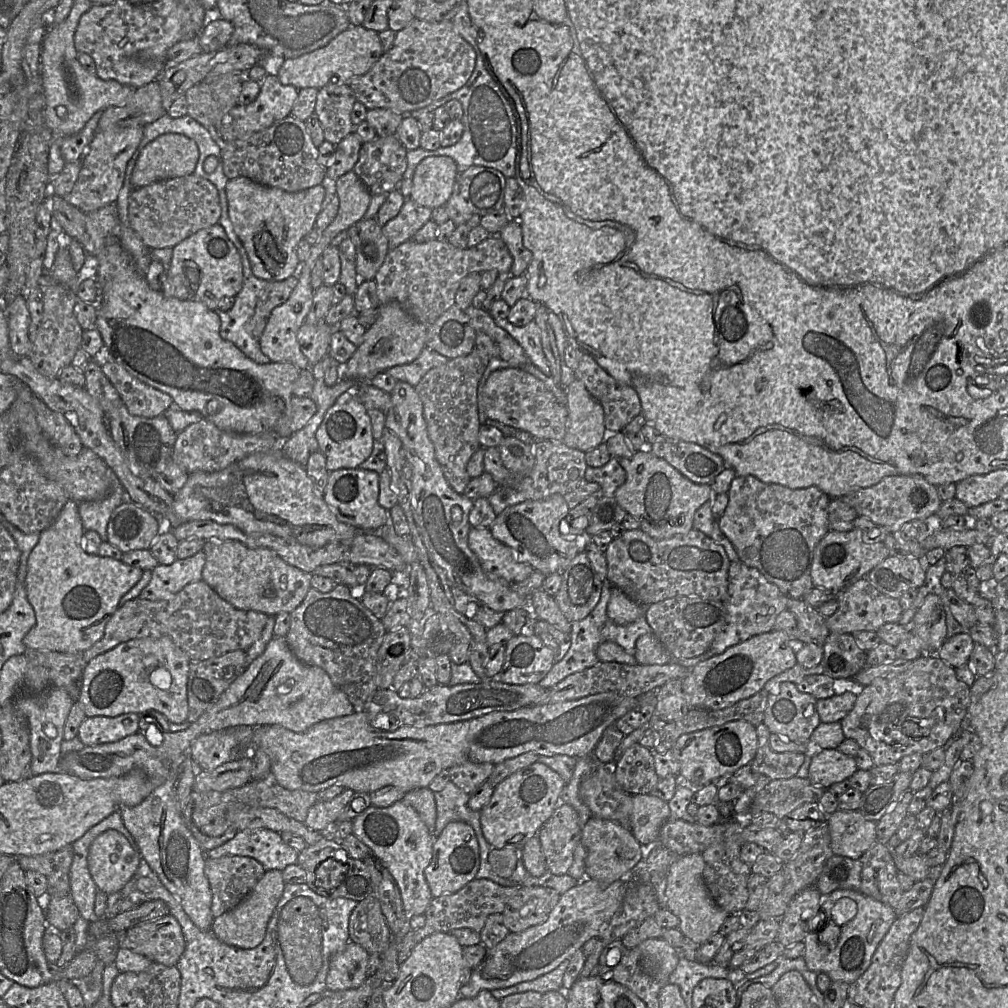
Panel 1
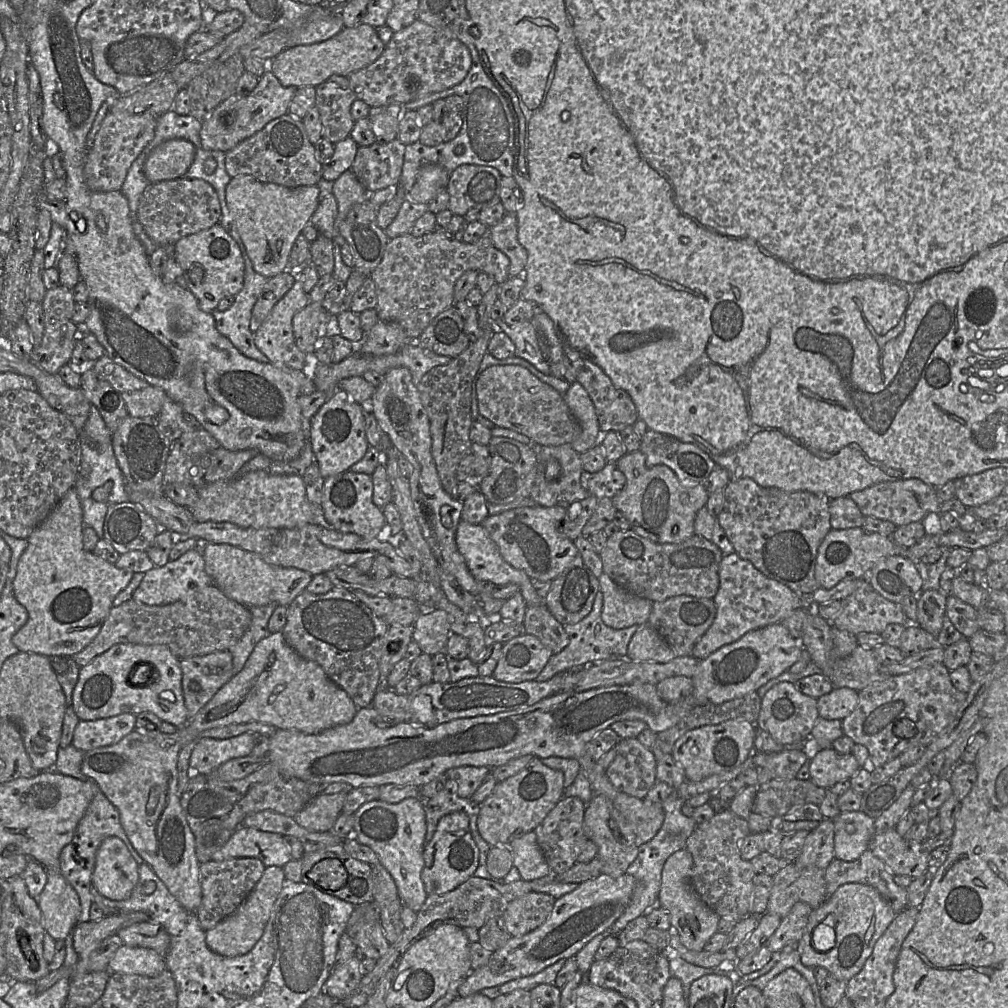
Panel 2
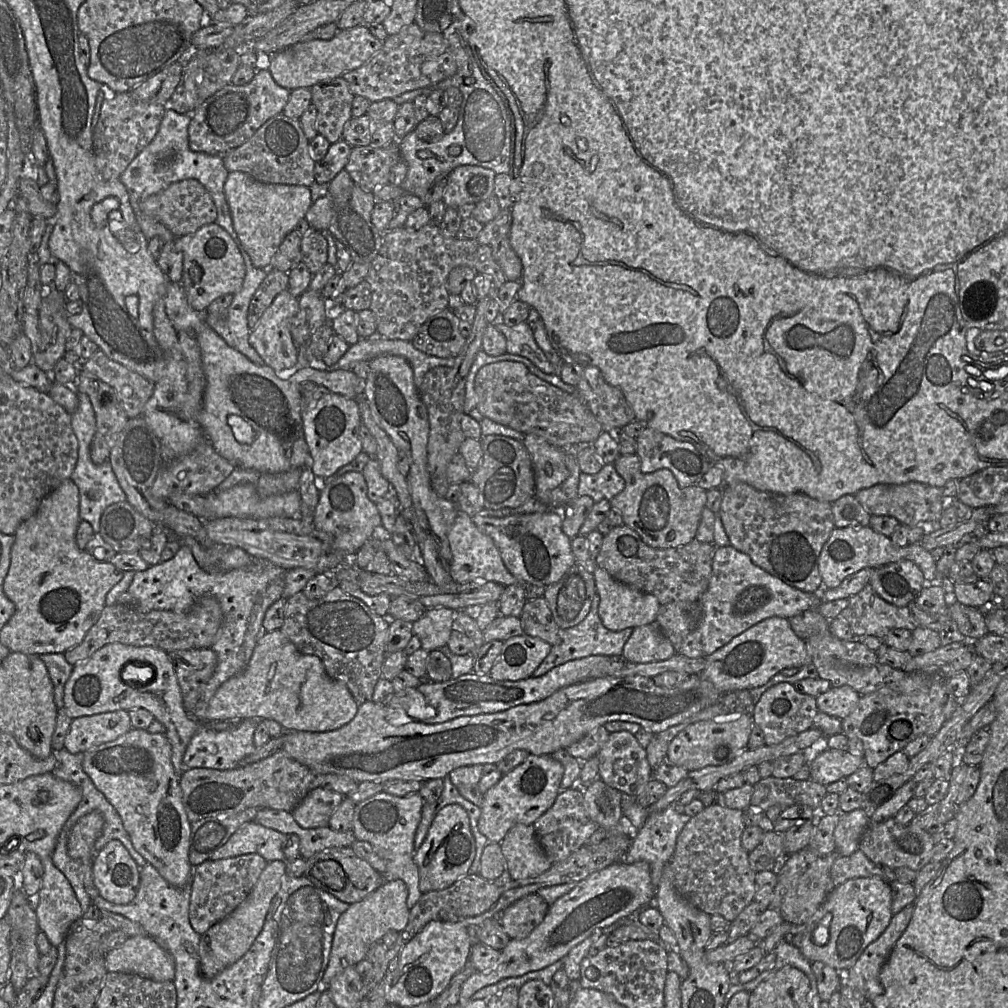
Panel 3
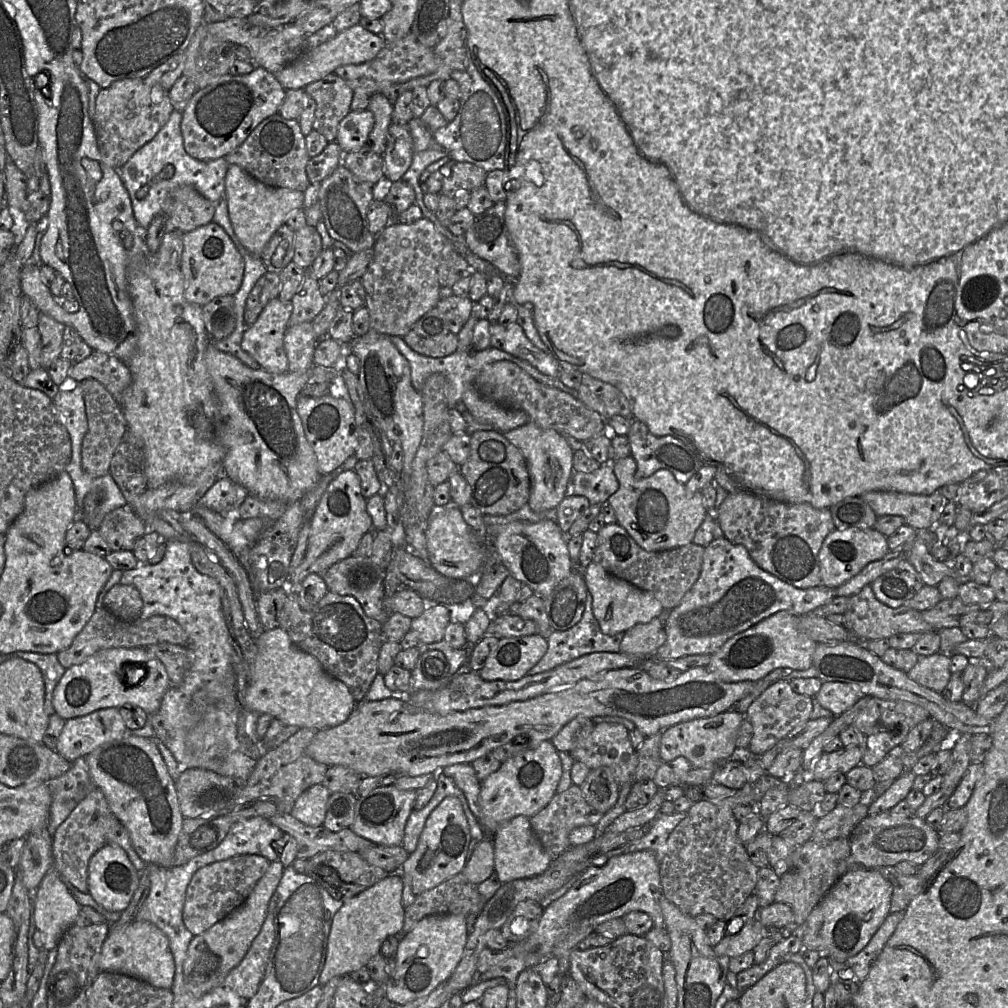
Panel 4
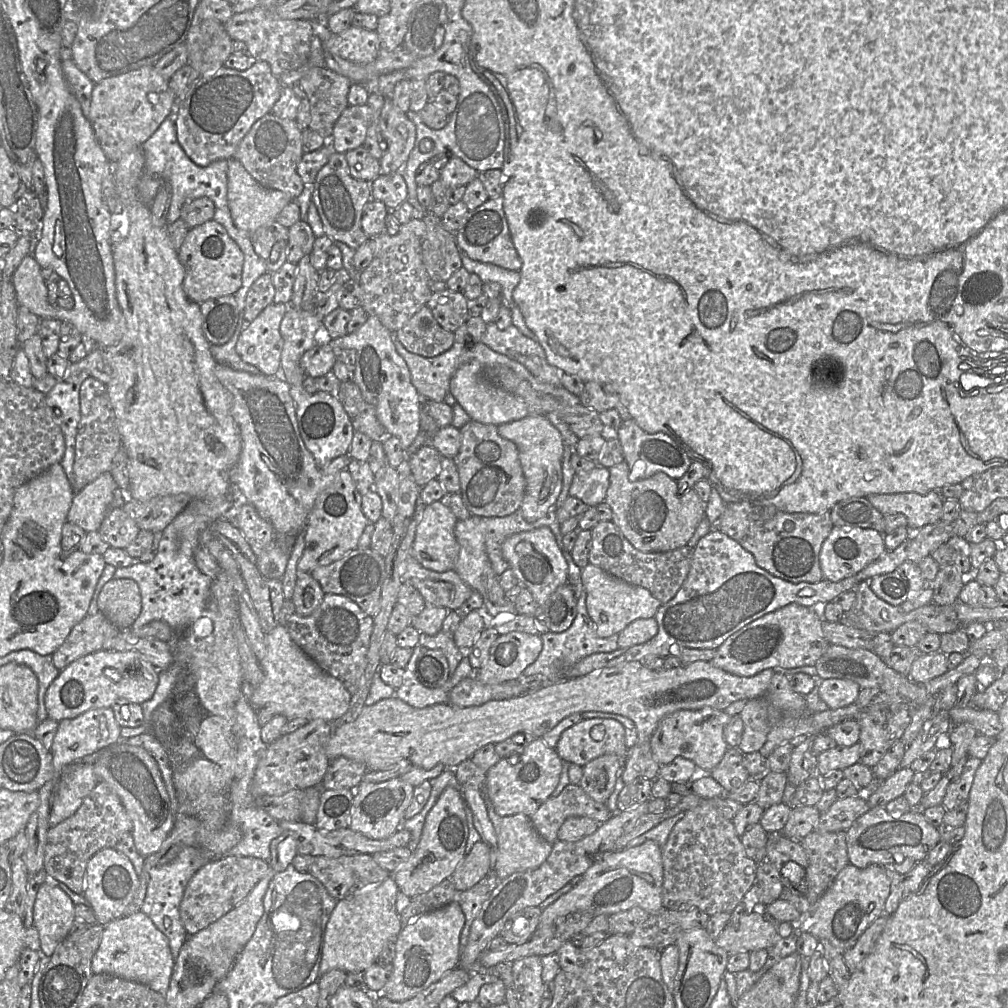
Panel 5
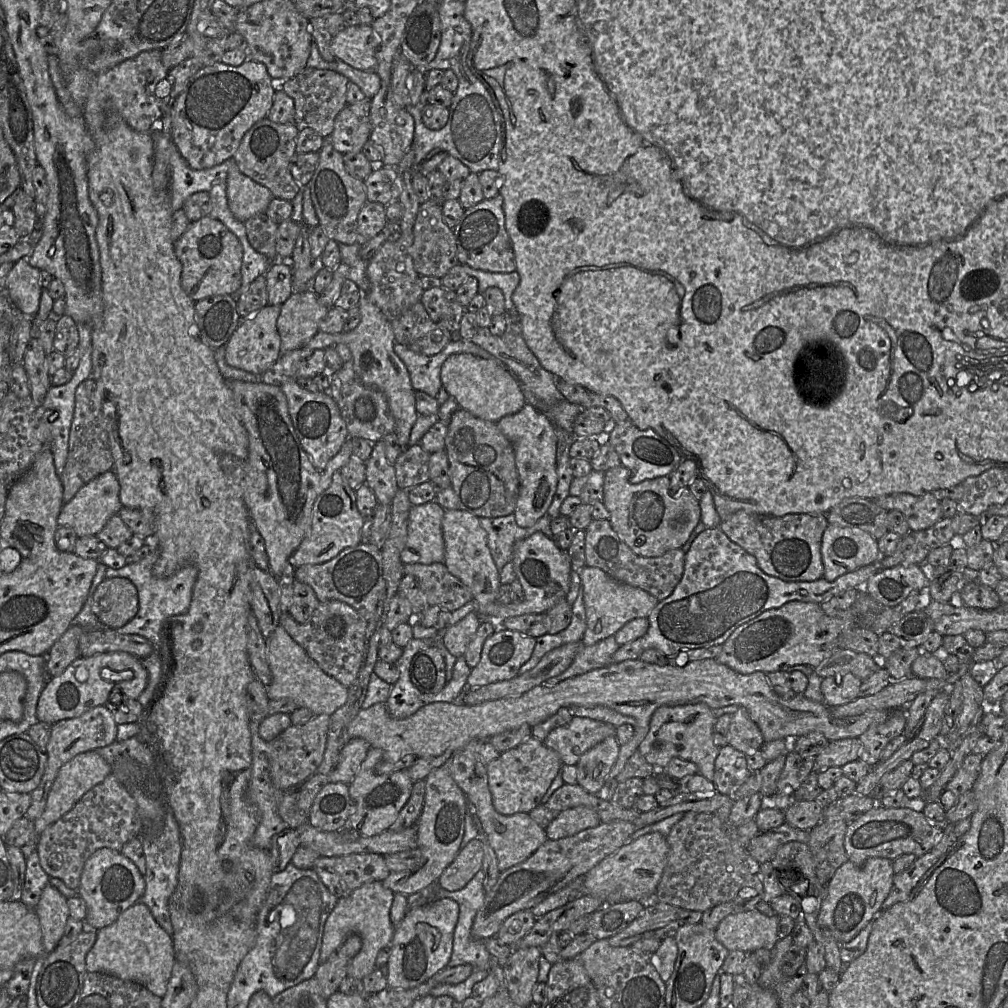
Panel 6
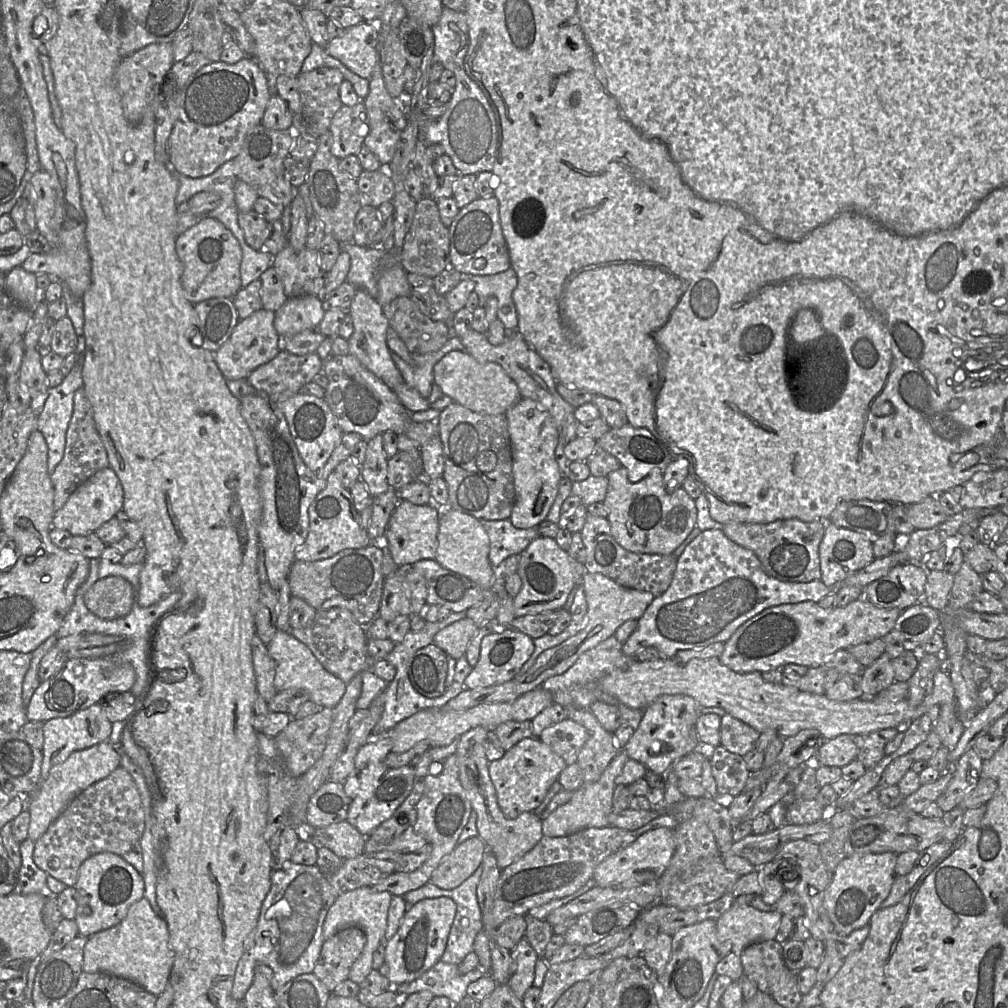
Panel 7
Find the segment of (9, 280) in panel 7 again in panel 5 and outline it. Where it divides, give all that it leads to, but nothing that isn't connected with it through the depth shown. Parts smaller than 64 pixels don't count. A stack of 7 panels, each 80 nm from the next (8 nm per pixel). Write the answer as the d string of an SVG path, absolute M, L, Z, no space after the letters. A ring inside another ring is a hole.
M26 256L12 275L19 307L28 309L41 319L53 318L58 313L56 304L48 301L47 284L42 279L41 267L33 256Z

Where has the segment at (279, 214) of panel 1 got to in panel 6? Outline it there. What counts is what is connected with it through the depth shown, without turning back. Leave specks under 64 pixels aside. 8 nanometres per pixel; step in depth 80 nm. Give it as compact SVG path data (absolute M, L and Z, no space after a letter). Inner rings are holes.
M232 161L227 177L227 200L231 213L238 221L244 223L256 215L265 214L272 199L274 197L269 189L242 174Z

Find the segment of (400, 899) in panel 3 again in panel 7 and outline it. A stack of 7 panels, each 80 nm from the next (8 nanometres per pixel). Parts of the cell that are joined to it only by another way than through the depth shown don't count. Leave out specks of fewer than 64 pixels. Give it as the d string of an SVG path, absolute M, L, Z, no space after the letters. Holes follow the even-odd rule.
M361 887L342 895L337 896L335 902L328 910L324 925L324 941L335 935L340 930L356 926L362 929L366 936L366 944L360 957L355 961L349 972L348 979L360 984L373 970L373 953L382 944L382 938L387 929L388 909L392 899L392 894L388 891L375 892L371 887Z

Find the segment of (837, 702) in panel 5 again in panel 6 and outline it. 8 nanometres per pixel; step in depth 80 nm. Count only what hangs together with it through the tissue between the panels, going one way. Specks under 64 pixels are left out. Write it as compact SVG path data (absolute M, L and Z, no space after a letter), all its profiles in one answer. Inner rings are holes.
M851 673L822 678L821 692L828 707L848 704L860 697L862 681Z

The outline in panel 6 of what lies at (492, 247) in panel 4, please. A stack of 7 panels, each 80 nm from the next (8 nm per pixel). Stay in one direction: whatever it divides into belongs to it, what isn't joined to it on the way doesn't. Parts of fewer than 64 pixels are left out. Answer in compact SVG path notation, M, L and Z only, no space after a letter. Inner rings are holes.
M500 194L491 199L484 198L478 204L465 209L453 233L459 264L496 273L511 273L516 270L511 241L505 227L503 197Z

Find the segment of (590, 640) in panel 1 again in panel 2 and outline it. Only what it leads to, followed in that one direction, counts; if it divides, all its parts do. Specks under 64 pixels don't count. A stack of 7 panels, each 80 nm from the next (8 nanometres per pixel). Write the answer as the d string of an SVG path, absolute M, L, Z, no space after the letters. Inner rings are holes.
M599 590L591 612L575 624L564 625L565 631L569 636L569 644L561 652L554 653L549 658L547 664L537 676L537 681L547 681L560 672L578 670L579 668L583 668L585 664L626 658L628 644L640 625L635 624L623 629L611 628L601 618L602 608L603 594Z

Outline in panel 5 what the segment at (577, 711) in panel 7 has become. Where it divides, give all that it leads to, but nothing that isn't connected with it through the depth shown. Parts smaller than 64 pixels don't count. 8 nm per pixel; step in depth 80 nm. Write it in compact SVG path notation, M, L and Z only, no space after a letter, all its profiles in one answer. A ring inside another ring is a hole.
M614 754L595 758L582 767L579 785L593 800L606 803L612 794L621 760Z

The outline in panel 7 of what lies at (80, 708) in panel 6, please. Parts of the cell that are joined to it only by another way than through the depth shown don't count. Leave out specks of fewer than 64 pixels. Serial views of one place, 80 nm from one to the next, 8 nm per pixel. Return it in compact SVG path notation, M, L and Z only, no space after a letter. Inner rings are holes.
M112 657L70 658L55 676L41 682L29 702L26 715L29 721L41 722L68 717L99 704L105 698L130 692L135 680L135 670L130 663L117 661ZM77 666L83 666L83 673L80 675L75 673Z

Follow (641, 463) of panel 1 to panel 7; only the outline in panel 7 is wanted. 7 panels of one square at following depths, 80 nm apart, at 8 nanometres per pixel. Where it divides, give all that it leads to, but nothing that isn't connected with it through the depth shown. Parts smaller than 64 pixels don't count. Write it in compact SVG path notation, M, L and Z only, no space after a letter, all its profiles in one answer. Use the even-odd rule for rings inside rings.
M623 466L611 472L607 478L608 489L602 503L608 511L611 533L624 549L634 553L669 555L695 528L695 500L682 487L668 493L661 469L653 469L636 483L629 481L628 471Z

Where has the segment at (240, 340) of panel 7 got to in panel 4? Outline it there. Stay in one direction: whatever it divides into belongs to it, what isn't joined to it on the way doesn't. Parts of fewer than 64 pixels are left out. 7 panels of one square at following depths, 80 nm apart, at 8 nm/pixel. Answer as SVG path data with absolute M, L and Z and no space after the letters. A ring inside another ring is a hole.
M271 300L252 325L247 325L241 348L259 365L273 374L288 372L289 362L284 336L293 312L291 301Z

